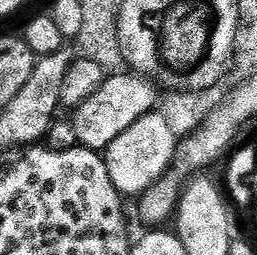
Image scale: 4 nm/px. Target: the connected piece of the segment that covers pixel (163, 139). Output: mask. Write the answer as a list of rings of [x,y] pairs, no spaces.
[[[160,111],[148,112],[135,126],[123,130],[115,142],[111,142],[104,149],[105,165],[111,174],[111,182],[124,196],[138,197],[144,195],[151,185],[165,177],[165,173],[173,166],[179,151],[179,138],[171,134],[167,126],[167,118],[163,118]]]

